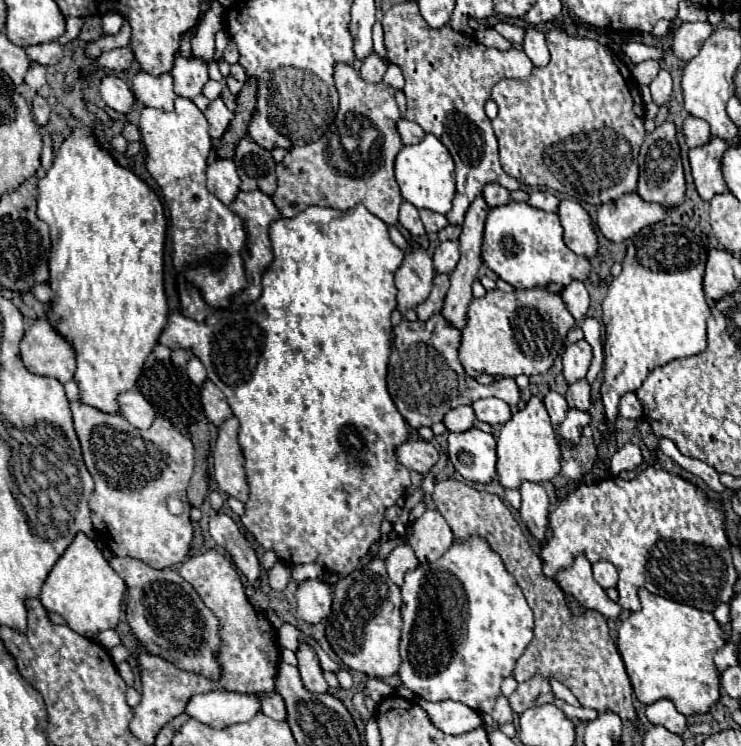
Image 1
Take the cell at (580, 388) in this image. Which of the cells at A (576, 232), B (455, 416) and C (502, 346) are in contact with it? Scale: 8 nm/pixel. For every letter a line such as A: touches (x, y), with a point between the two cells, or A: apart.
A: apart
B: apart
C: apart

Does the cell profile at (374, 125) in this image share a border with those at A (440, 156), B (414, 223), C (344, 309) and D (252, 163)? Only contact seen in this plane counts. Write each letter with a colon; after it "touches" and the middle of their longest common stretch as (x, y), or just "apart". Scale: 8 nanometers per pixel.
A: touches (395, 176)
B: touches (398, 211)
C: touches (339, 211)
D: touches (276, 180)

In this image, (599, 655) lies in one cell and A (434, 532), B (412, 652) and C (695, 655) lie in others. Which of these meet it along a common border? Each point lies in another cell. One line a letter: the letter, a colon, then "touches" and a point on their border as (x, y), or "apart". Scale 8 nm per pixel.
A: touches (447, 523)
B: touches (517, 585)
C: touches (624, 666)

